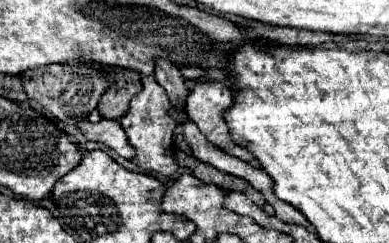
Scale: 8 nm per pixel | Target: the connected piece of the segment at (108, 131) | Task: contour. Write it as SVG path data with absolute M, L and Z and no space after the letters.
M98 111L90 113L88 115L88 121L82 121L78 123L80 131L86 135L86 139L90 141L98 141L98 143L104 143L108 145L110 149L114 149L118 155L126 157L126 159L132 159L136 155L134 147L130 147L130 143L126 143L126 133L120 125L120 121L112 121L112 119L102 119L100 123L96 123L100 119Z

